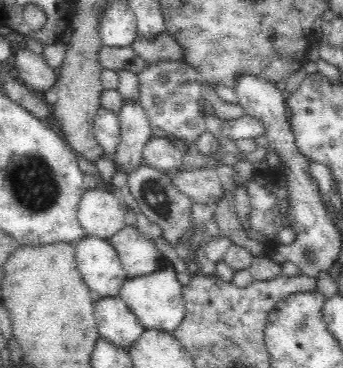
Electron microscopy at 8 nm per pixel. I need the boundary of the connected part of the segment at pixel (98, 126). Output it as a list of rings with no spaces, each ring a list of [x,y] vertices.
[[[100,106],[95,113],[92,133],[99,142],[105,155],[112,157],[120,142],[120,125],[117,114]]]

